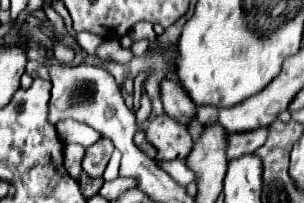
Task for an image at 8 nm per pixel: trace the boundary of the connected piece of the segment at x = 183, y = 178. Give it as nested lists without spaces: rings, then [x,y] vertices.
[[[173,160],[173,162],[167,162],[167,164],[163,162],[161,168],[167,170],[181,186],[187,186],[187,184],[195,182],[195,174],[187,168],[187,164],[183,160]]]

